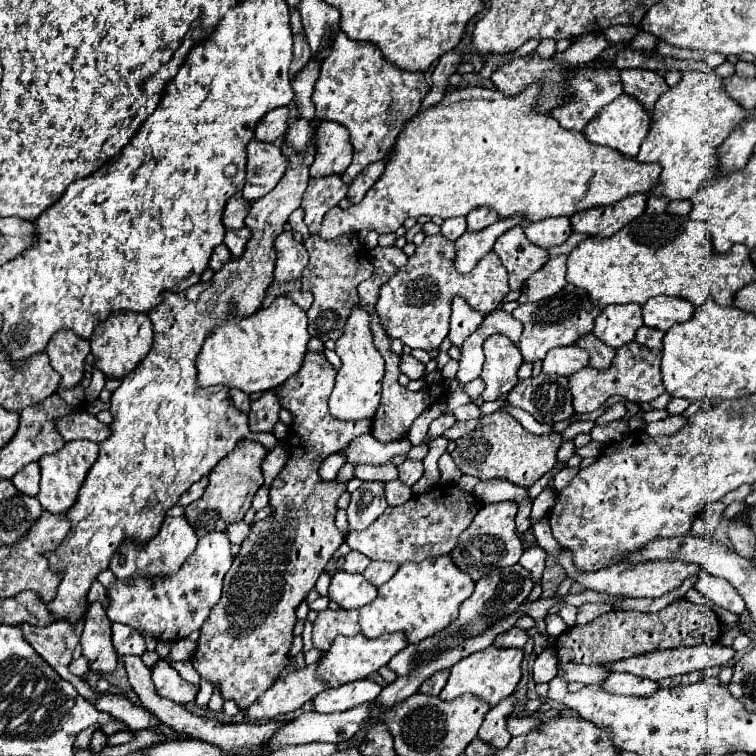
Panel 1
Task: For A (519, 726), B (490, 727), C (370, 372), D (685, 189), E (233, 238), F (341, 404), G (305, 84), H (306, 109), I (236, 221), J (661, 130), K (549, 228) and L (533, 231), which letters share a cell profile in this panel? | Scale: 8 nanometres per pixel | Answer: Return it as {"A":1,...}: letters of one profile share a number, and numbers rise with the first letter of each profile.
{"A":1,"B":2,"C":3,"D":4,"E":5,"F":3,"G":6,"H":6,"I":7,"J":4,"K":8,"L":8}

